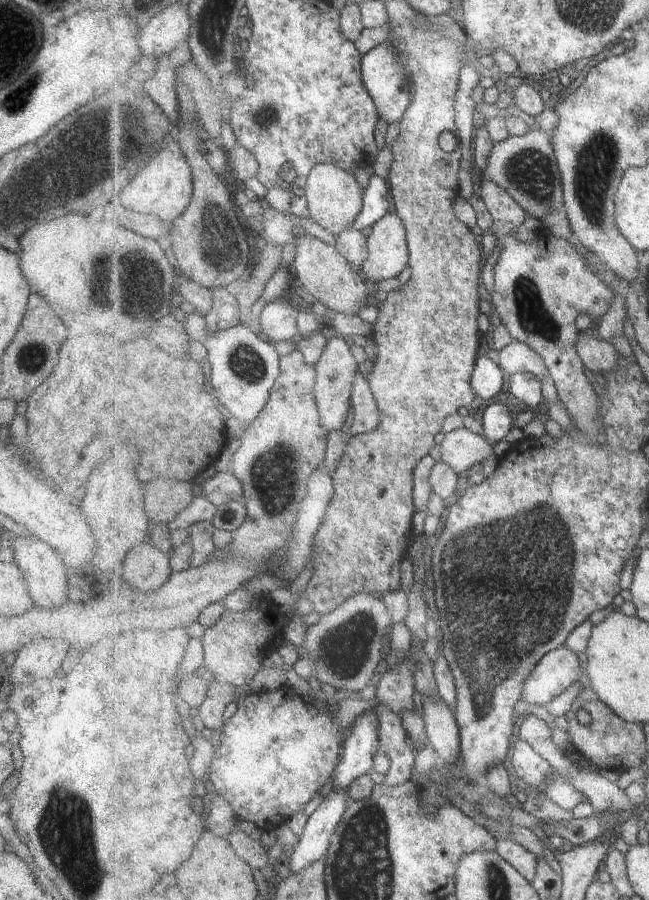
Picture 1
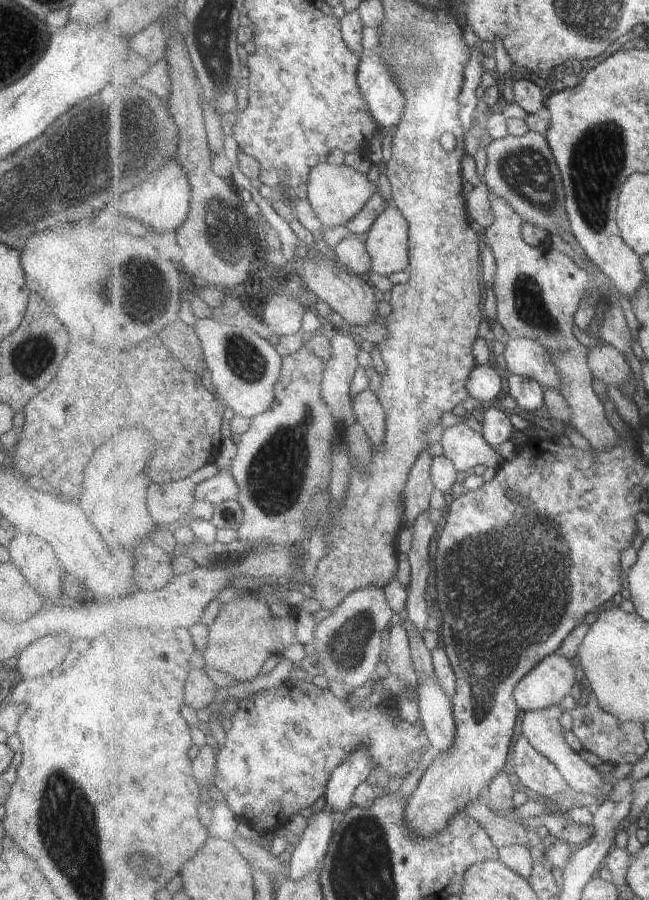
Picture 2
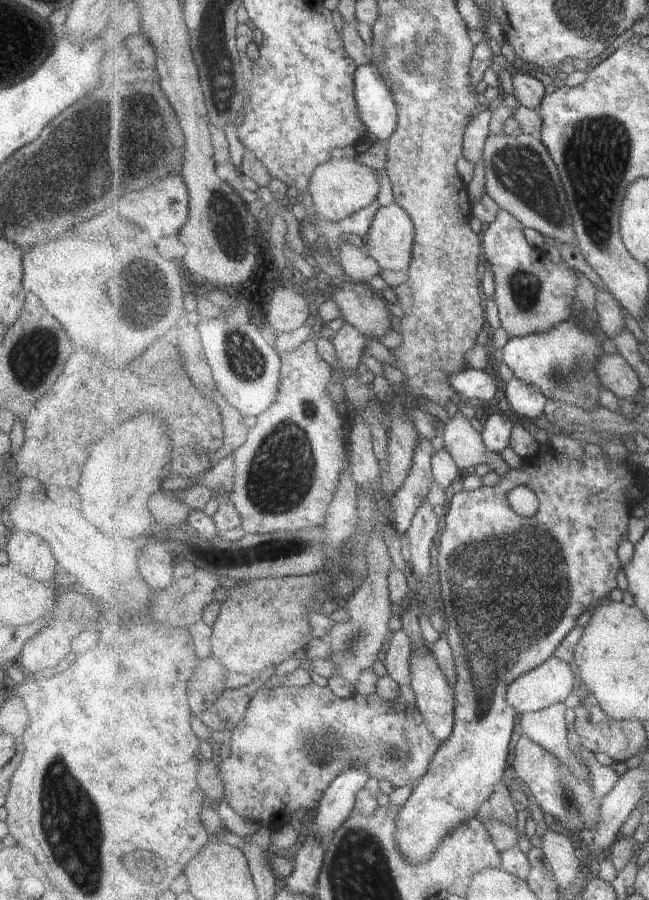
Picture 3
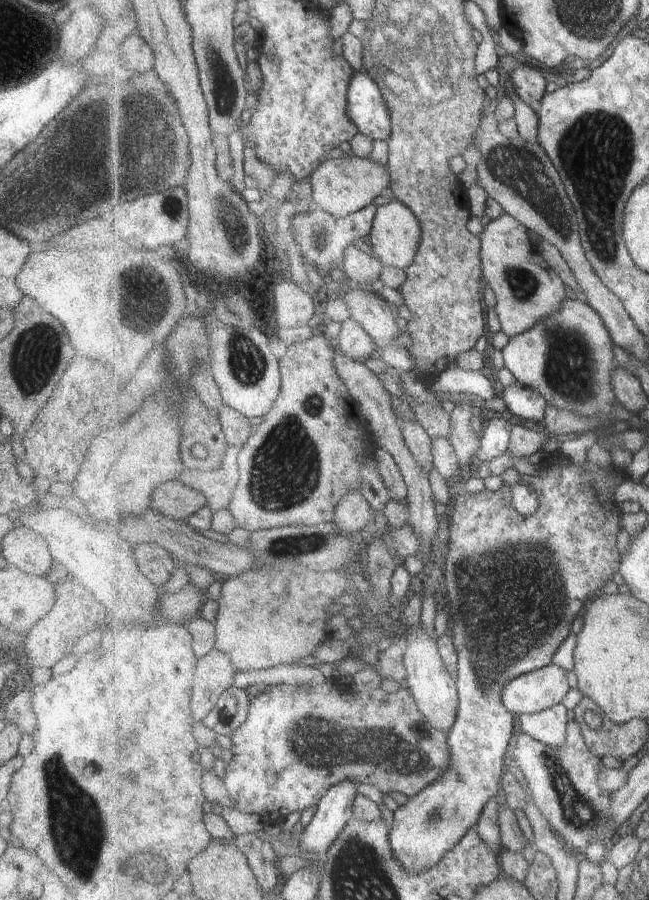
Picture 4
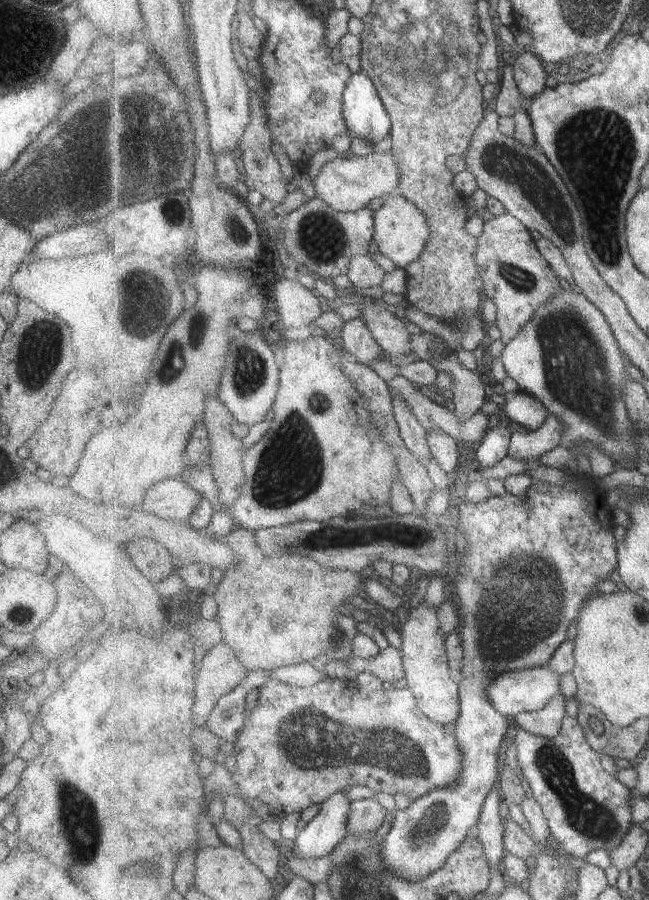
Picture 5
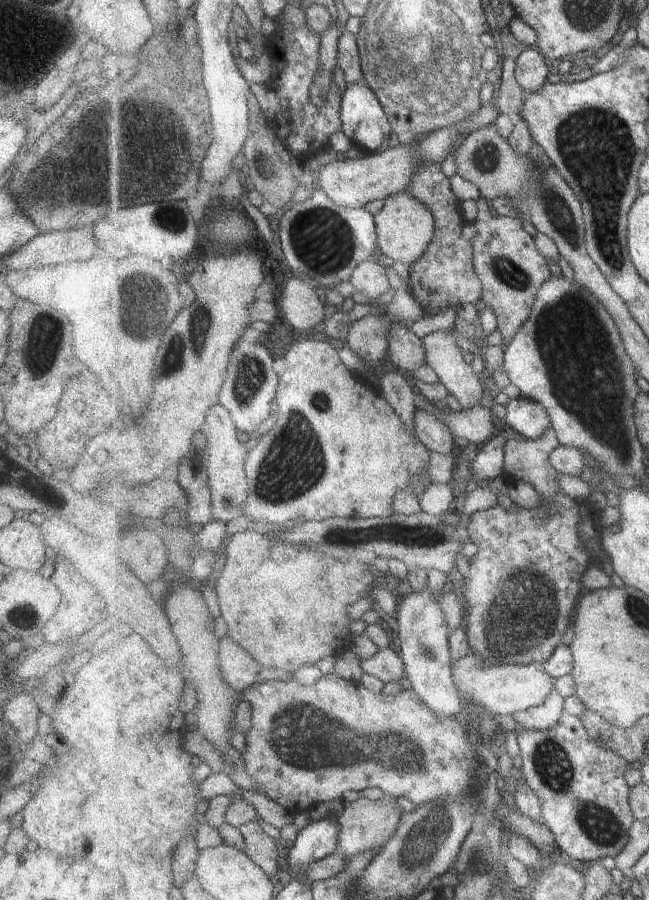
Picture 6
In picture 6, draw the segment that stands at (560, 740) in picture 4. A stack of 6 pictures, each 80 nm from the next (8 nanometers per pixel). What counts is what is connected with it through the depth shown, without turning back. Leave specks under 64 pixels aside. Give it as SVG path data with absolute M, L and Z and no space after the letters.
M553 689L543 705L516 712L511 716L519 728L542 731L553 728L561 720L565 712L563 708L565 708L565 698Z

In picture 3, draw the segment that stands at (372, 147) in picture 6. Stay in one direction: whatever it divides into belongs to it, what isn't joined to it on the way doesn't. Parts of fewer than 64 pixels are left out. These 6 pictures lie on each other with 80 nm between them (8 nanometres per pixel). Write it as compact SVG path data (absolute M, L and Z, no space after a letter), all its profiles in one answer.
M369 62L356 70L355 98L369 136L387 143L398 123L396 99L379 69Z

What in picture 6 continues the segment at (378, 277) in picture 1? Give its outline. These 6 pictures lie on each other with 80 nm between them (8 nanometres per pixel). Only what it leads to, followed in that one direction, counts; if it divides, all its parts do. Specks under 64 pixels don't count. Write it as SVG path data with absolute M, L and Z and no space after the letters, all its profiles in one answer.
M409 190L388 196L374 218L377 221L381 257L390 263L400 262L409 266L415 264L425 254L436 232L433 211Z

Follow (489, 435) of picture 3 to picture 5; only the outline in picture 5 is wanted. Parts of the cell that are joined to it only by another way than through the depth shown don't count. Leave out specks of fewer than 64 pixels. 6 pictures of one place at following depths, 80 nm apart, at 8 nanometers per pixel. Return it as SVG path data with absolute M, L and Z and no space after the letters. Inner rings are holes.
M517 390L508 392L505 398L505 416L508 420L524 426L529 431L539 430L549 416L548 408L529 393ZM504 426L489 430L486 438L477 445L477 460L482 468L493 468L497 466L505 456L512 439L512 433Z

